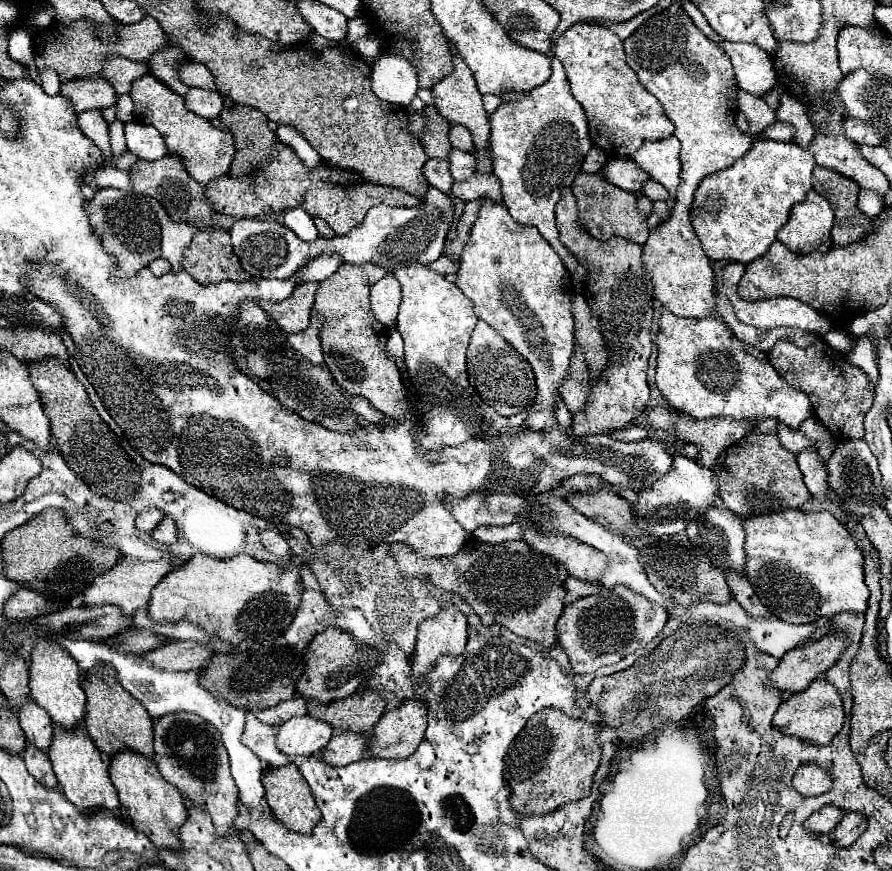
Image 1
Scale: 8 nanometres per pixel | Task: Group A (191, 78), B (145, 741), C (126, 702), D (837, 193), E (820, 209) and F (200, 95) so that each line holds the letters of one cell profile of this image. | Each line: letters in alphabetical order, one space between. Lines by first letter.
A
B C
D
E
F

